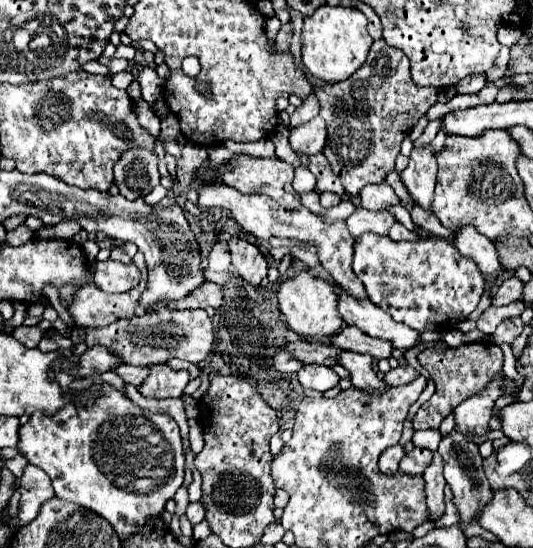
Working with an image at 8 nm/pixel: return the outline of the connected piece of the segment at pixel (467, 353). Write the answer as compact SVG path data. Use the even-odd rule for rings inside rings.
M470 343L470 345L460 345L456 349L448 349L444 353L434 349L424 349L418 355L418 363L422 363L422 367L434 379L436 391L426 403L422 403L422 407L414 415L412 419L414 429L438 429L440 421L446 415L450 415L462 401L478 393L494 375L502 375L502 361L504 361L502 349L494 343Z

